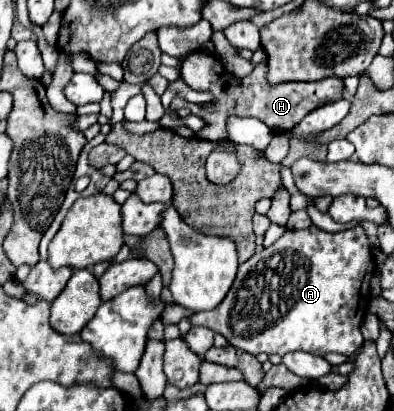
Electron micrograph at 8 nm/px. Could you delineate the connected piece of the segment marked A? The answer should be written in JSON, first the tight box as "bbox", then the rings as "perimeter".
{"bbox":[190,225,374,357],"perimeter":[[[358,225],[340,233],[326,233],[316,229],[286,231],[272,247],[254,253],[248,261],[240,263],[238,275],[224,297],[224,301],[212,311],[200,311],[190,317],[192,325],[204,325],[228,339],[230,345],[246,353],[276,353],[284,357],[292,351],[306,351],[312,355],[342,353],[354,355],[364,343],[360,333],[360,323],[368,311],[370,302],[369,283],[374,273],[374,259],[364,229]]]}

